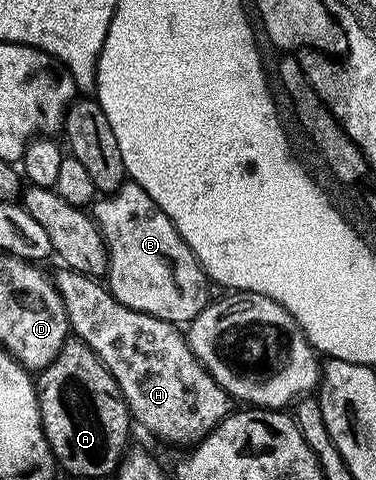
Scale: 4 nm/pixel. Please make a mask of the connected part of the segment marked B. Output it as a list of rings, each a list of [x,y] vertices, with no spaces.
[[[127,179],[115,194],[95,199],[92,215],[110,256],[108,287],[116,302],[169,324],[189,326],[210,303],[212,284],[168,214],[135,180]]]

